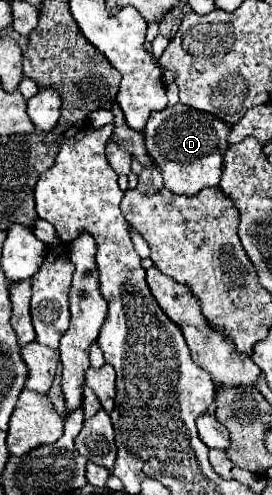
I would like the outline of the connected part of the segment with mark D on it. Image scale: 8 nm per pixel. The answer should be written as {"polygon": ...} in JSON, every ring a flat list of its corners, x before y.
{"polygon":[[175,104,175,106,167,106,167,110,151,114,147,128,145,128,145,146,147,146,147,154,161,170,165,186,175,194,193,196,207,186,219,186,221,172,223,172,223,156,229,146,227,144,229,132,231,132,231,128,227,124,223,124,219,118,215,118,213,114,199,112,185,104]]}

